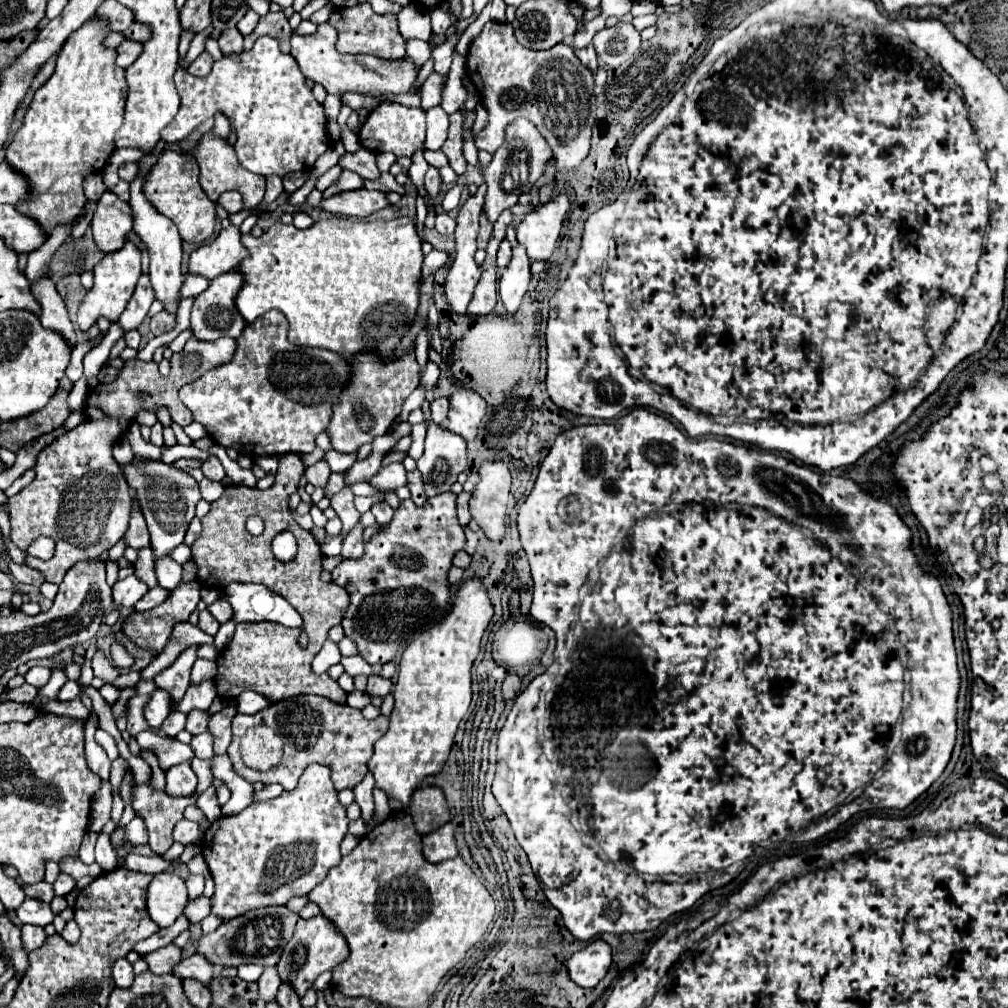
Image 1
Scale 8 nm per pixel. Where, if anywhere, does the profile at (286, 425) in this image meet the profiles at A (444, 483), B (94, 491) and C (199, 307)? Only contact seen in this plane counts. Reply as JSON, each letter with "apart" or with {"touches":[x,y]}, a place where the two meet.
{"A":"apart","B":{"touches":[200,377]},"C":{"touches":[242,331]}}

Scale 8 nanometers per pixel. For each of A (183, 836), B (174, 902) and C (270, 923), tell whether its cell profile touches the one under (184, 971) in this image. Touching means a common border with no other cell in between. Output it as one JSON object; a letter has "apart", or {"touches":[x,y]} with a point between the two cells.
{"A":"apart","B":"apart","C":{"touches":[206,958]}}

